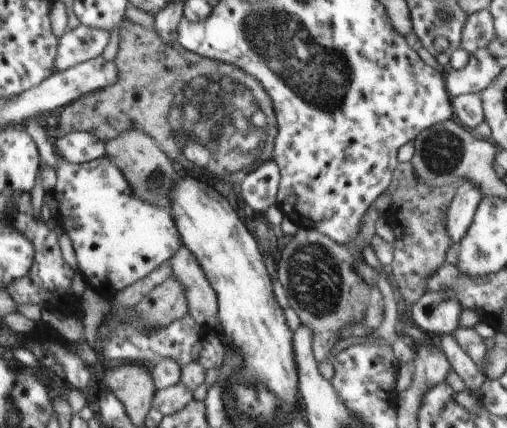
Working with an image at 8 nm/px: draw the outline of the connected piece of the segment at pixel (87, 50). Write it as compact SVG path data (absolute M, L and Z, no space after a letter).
M77 25L59 37L58 56L54 62L56 72L86 60L98 57L107 46L109 33L106 30Z

